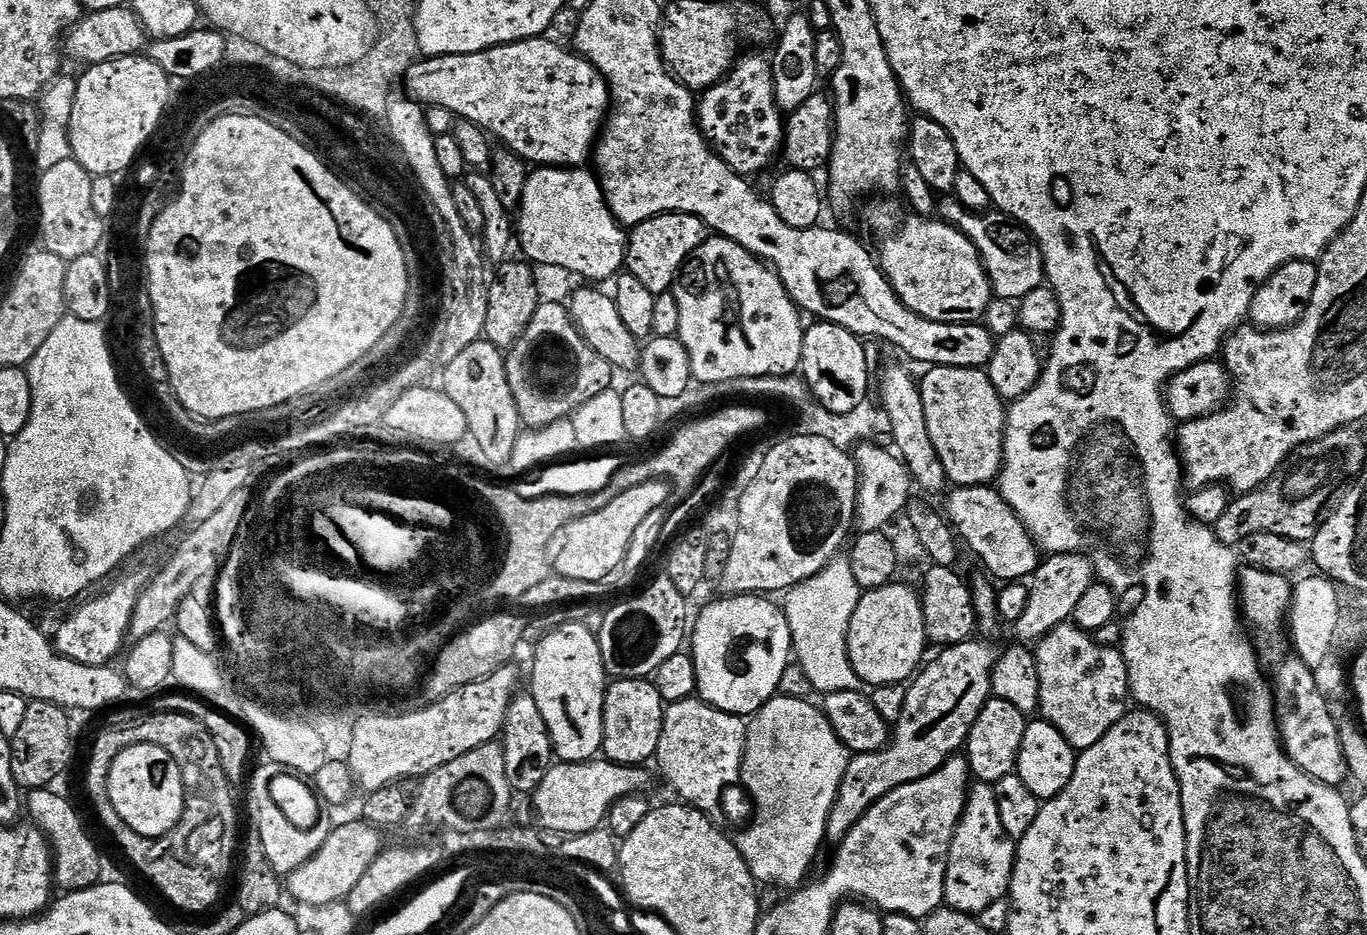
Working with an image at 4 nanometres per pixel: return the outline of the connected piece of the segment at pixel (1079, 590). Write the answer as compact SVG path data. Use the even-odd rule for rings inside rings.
M1061 552L1049 555L1030 577L1025 613L1014 623L1016 636L1020 639L1017 641L1039 642L1050 630L1069 623L1074 614L1074 606L1078 606L1082 594L1086 594L1093 583L1094 565L1088 557Z

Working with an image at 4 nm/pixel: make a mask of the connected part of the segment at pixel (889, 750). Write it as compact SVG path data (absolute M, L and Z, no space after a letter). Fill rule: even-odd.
M973 638L965 644L956 644L952 648L943 649L939 653L941 656L928 669L925 667L907 685L905 706L900 720L894 724L890 743L881 748L879 752L861 752L851 757L845 778L838 790L837 800L829 816L826 839L829 845L832 843L832 846L839 846L846 838L846 834L850 834L852 827L860 821L866 814L866 810L870 810L870 806L877 800L898 790L898 786L913 784L934 774L949 758L957 755L965 747L978 714L983 710L985 702L992 696L992 670L998 659L997 653L995 651L992 653L990 645L979 644L978 640Z

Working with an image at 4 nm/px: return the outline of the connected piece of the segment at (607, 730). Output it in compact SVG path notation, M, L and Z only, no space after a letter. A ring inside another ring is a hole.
M613 679L604 693L603 755L614 764L647 765L658 750L665 707L665 702L651 679Z

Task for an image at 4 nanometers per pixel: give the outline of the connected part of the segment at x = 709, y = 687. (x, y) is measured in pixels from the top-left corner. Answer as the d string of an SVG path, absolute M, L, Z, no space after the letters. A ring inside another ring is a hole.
M728 594L723 598L724 600L716 600L713 604L708 604L700 612L700 617L695 617L694 623L690 628L690 655L694 662L694 670L696 671L696 690L699 699L704 703L714 706L718 710L722 710L726 714L734 714L735 716L742 716L751 718L768 700L772 699L781 691L780 683L784 680L784 671L788 668L788 659L793 659L794 653L792 651L792 631L788 625L788 619L784 616L783 607L779 603L771 604L771 599L765 598L760 594Z

